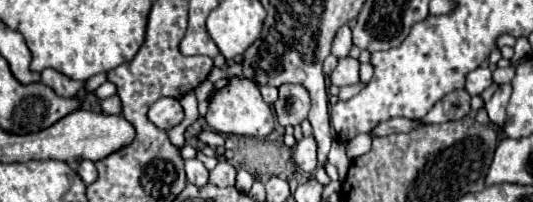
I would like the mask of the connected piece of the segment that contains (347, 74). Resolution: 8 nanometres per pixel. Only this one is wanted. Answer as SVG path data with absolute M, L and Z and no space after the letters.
M351 57L339 59L339 65L333 69L333 73L329 75L329 79L337 87L355 85L359 81L359 61L355 61Z

